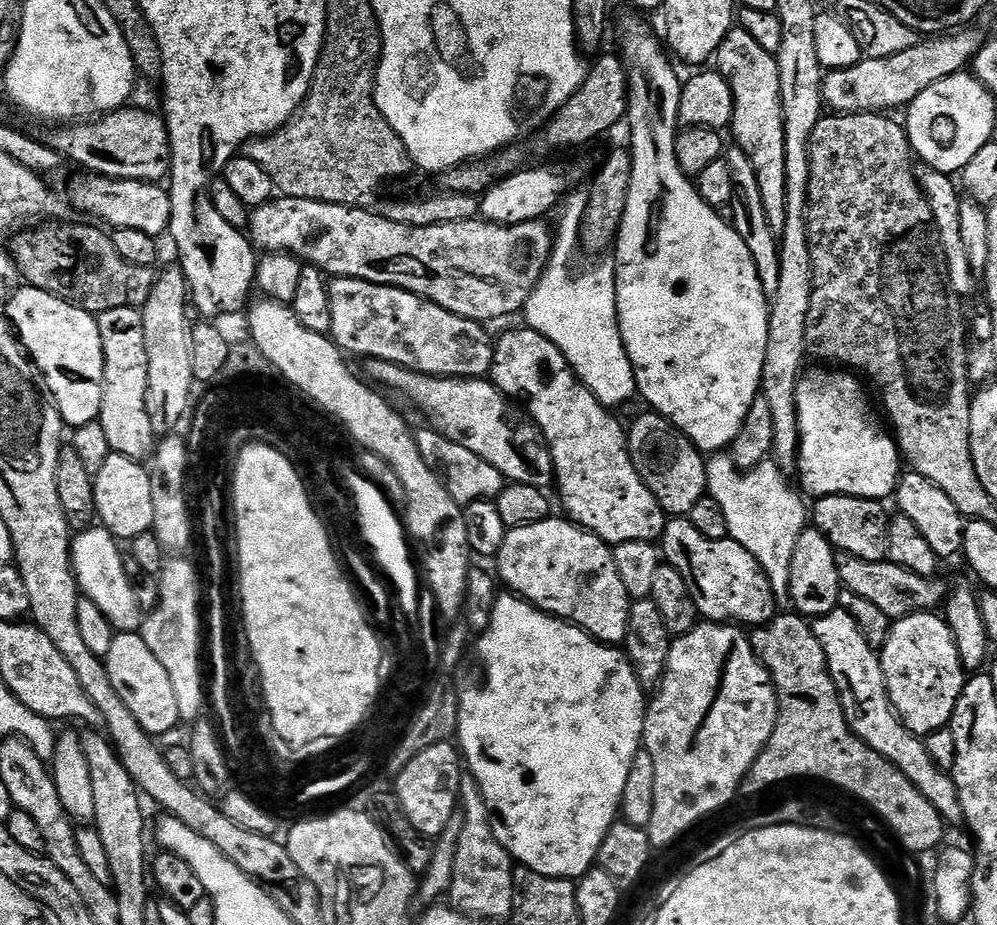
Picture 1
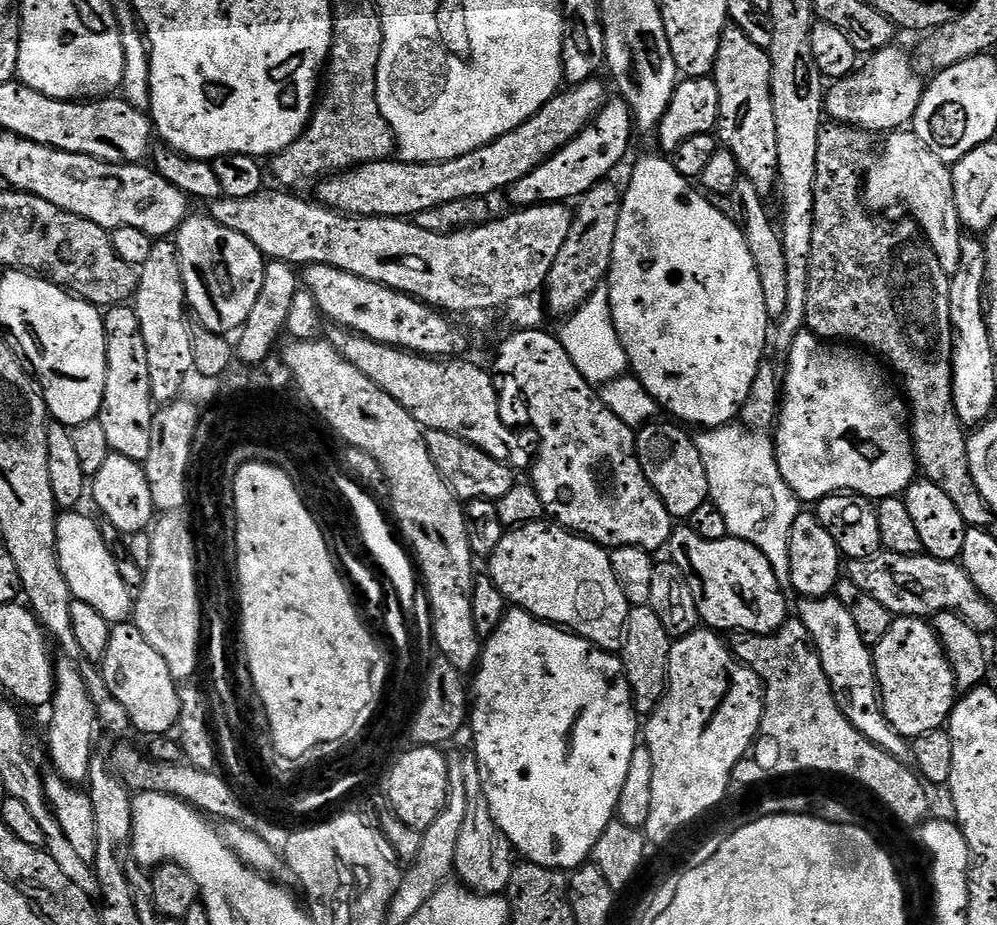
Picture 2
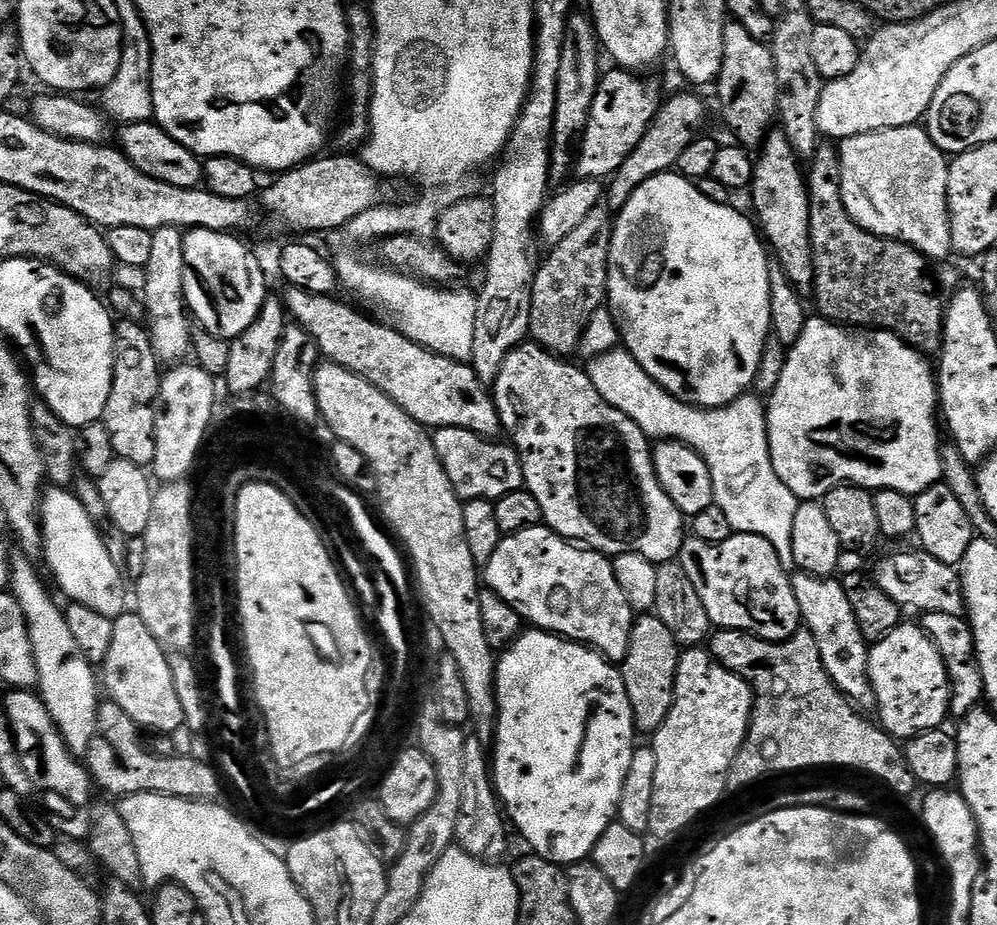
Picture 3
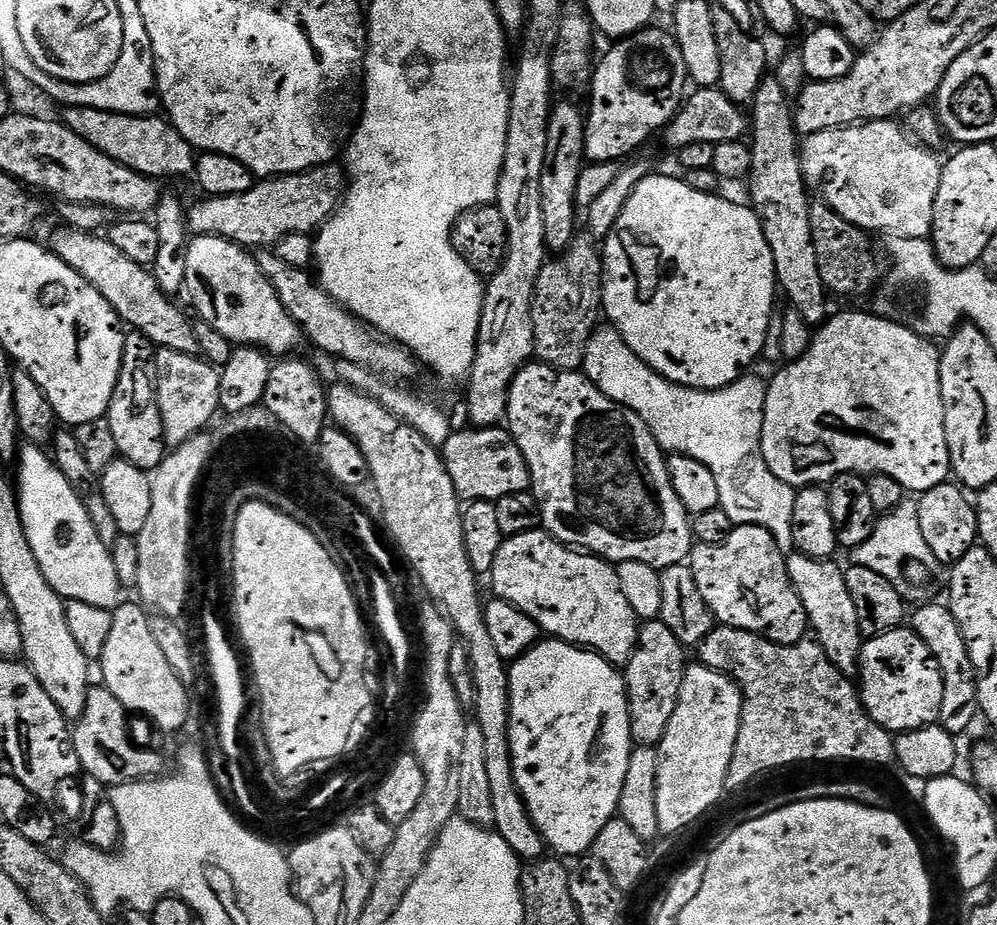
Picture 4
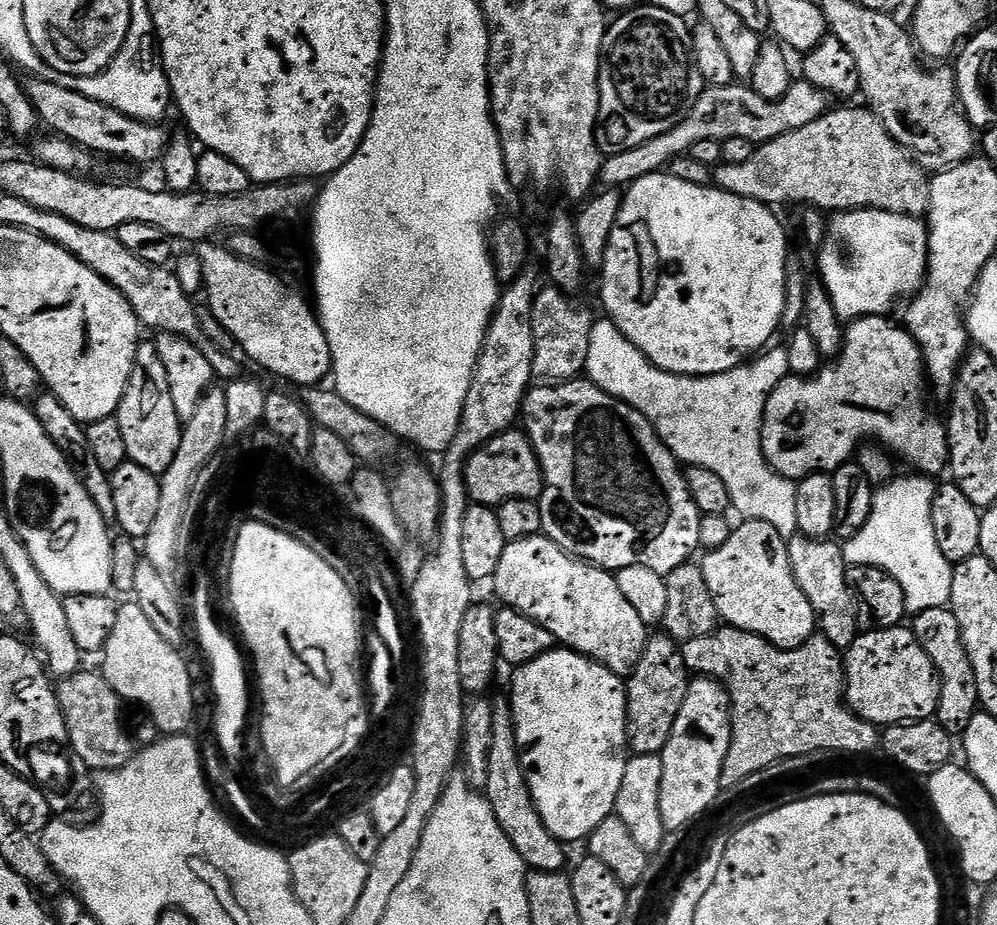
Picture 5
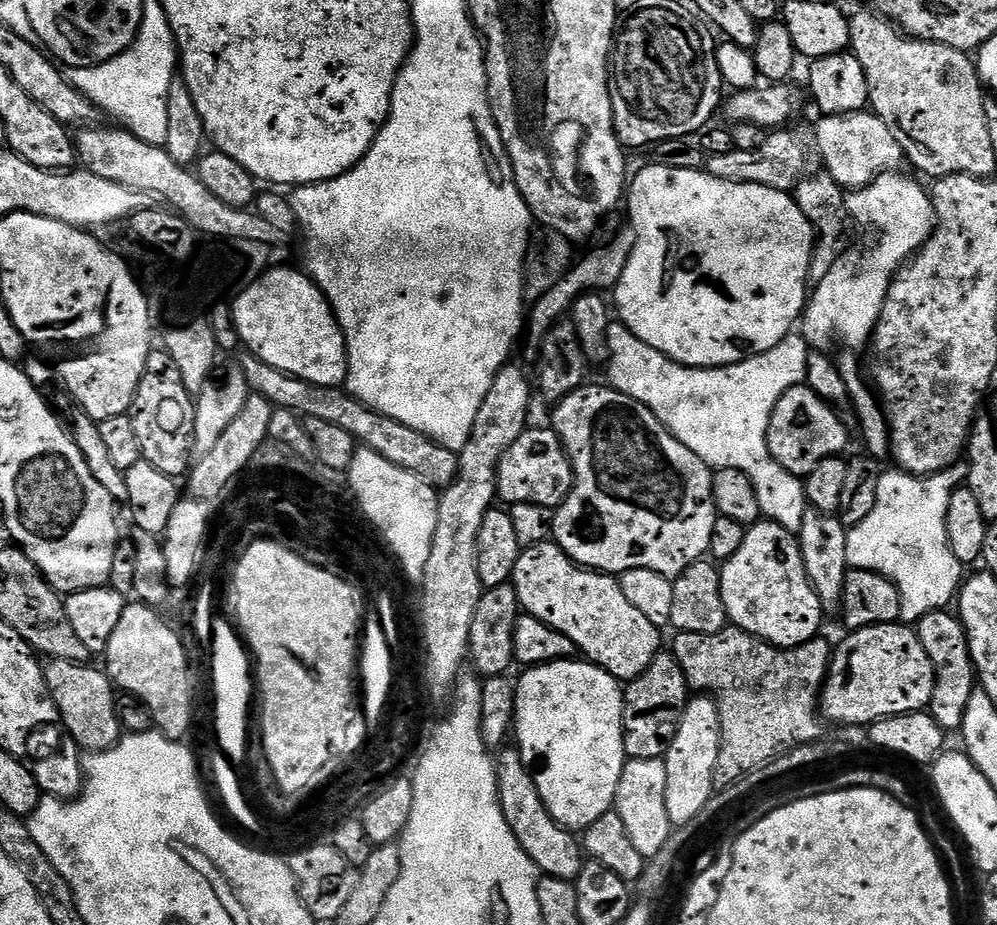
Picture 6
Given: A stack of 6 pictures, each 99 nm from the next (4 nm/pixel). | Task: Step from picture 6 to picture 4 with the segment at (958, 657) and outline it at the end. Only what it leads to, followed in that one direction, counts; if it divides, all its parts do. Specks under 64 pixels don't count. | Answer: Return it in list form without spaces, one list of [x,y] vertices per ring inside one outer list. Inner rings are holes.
[[[947,603],[924,604],[916,613],[911,613],[910,627],[926,642],[930,654],[938,662],[938,670],[942,670],[942,710],[939,725],[951,736],[963,737],[962,734],[981,715],[978,702],[978,682],[974,662],[970,662],[970,650],[966,646],[966,638],[962,638],[962,630],[958,630],[958,622]]]

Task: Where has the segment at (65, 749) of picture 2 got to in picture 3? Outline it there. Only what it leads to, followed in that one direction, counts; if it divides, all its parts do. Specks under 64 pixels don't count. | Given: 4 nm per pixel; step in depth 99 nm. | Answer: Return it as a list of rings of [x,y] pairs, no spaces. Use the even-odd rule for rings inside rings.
[[[23,554],[13,555],[11,561],[10,591],[18,606],[22,608],[30,634],[34,666],[38,670],[38,695],[44,701],[50,718],[54,718],[54,726],[58,726],[66,746],[78,758],[83,757],[87,753],[88,740],[96,726],[96,712],[102,703],[97,669],[90,662],[86,662],[82,649],[70,631],[70,626],[66,626],[64,608],[52,601],[47,586],[36,573],[37,565]]]

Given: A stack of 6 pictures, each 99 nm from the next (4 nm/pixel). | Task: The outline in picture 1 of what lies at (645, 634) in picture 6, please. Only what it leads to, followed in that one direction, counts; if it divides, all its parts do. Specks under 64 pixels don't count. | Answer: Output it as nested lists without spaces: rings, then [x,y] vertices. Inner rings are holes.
[[[549,518],[534,522],[534,526],[508,529],[506,542],[502,542],[502,550],[494,558],[499,583],[503,587],[505,584],[509,593],[527,600],[531,607],[576,625],[579,631],[590,633],[592,638],[600,643],[623,645],[628,633],[630,598],[626,594],[626,586],[622,586],[622,578],[618,578],[618,566],[614,566],[612,548],[599,540],[593,532],[587,532],[571,520],[556,519]]]

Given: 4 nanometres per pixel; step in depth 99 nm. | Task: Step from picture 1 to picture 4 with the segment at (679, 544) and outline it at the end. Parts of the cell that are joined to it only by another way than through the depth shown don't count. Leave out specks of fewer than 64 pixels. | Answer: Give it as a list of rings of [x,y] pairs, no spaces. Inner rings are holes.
[[[741,524],[721,544],[697,543],[690,567],[706,606],[721,625],[741,628],[772,640],[796,644],[809,631],[808,615],[790,582],[786,553],[774,542],[774,534],[762,526]]]

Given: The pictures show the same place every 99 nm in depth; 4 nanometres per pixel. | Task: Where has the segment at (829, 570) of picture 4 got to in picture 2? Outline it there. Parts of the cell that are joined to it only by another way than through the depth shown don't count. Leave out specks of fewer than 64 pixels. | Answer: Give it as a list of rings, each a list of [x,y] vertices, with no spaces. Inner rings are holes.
[[[835,595],[819,596],[813,600],[804,598],[799,601],[800,612],[798,619],[806,626],[812,644],[820,656],[822,670],[826,670],[826,678],[830,682],[836,701],[846,714],[846,718],[874,746],[886,750],[894,758],[905,762],[912,760],[911,743],[890,722],[884,713],[884,706],[880,699],[880,685],[876,683],[876,665],[873,649],[862,642],[862,634],[858,634],[854,626],[854,618],[846,611],[846,606],[836,600]]]

